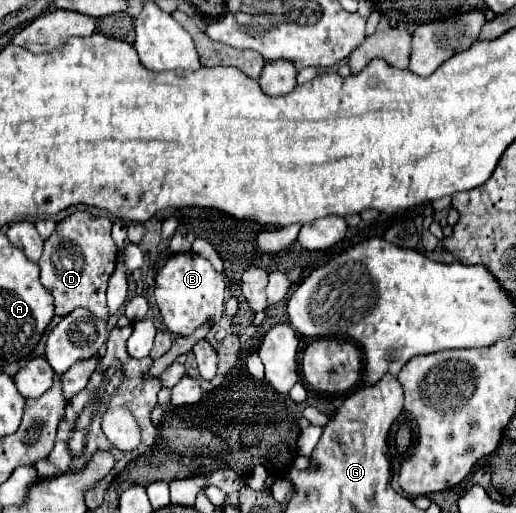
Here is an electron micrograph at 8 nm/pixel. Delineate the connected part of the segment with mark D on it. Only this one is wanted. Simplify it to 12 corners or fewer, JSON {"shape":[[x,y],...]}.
{"shape":[[75,211],[45,239],[55,315],[107,319],[111,219]]}

